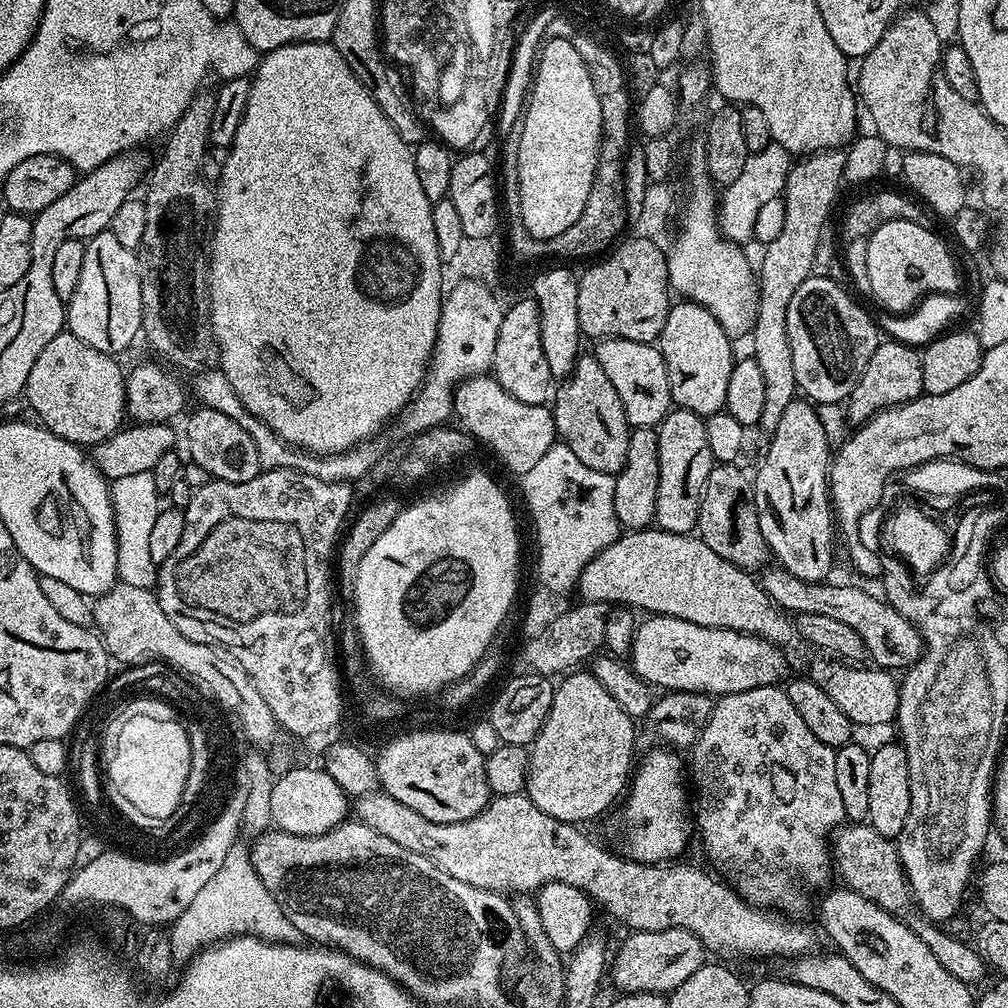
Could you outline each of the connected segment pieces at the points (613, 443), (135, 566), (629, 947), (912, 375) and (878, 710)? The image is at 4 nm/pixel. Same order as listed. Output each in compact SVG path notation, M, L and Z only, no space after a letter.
M581 355L574 370L559 388L556 404L551 405L557 437L583 465L615 477L622 466L626 466L630 425L622 410L622 398L618 398L618 390L614 390L610 378L606 378L606 370L602 370L595 355Z
M130 474L130 478L118 478L110 484L112 513L116 519L116 569L123 583L155 589L158 583L158 566L150 558L150 534L161 505L156 504L155 495L140 496L140 483L145 480L145 474Z
M671 928L657 932L632 932L610 960L610 980L620 987L621 993L655 992L667 994L673 992L694 970L706 962L706 945L695 932L685 928Z
M891 338L885 341L885 344L884 341L877 343L870 362L866 362L866 370L862 370L854 390L846 401L848 420L852 426L862 425L888 408L909 404L924 392L921 353L911 344L900 343L899 340Z
M828 662L832 664L816 664L810 672L811 679L816 681L816 685L830 698L834 698L834 703L838 705L838 710L846 714L846 718L852 720L853 725L860 724L892 724L896 718L896 711L900 706L900 685L897 677L891 671L885 670L879 666L849 666L844 662Z

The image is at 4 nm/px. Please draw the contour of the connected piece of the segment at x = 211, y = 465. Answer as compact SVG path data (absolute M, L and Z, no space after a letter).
M203 406L197 409L186 422L186 448L191 463L206 470L211 479L220 481L250 482L258 476L262 469L250 434L221 411Z

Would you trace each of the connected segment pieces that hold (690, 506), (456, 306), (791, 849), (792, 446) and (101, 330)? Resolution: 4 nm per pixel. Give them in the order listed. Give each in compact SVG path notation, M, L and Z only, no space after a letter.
M673 407L658 426L658 498L656 499L655 527L663 532L689 535L696 528L700 513L700 497L710 478L714 461L706 442L705 417L685 408Z
M470 282L460 284L448 304L448 310L440 314L436 344L418 393L418 411L432 420L432 428L441 427L451 419L455 405L454 384L491 371L498 330L505 313L490 300L488 294L491 290Z
M767 684L761 688L751 688L750 690L735 692L729 696L719 697L719 699L717 699L712 705L712 712L710 715L708 715L708 721L704 724L704 727L700 729L700 734L696 737L696 743L693 744L690 749L690 755L692 755L692 776L690 772L690 784L693 789L696 787L696 794L694 790L695 831L696 828L698 831L700 831L700 840L702 843L704 843L704 852L706 855L708 855L709 862L713 864L711 867L715 869L715 871L719 873L721 877L728 876L724 878L726 878L727 883L735 889L737 895L748 901L748 903L756 905L758 908L765 910L776 909L784 914L792 914L792 911L794 911L796 908L796 896L808 896L811 894L811 892L818 891L819 888L825 887L824 889L827 889L829 887L828 879L830 879L831 876L834 876L833 849L830 847L830 837L836 832L838 828L841 827L841 825L845 823L846 820L844 815L844 807L842 806L842 798L840 797L838 791L838 781L834 779L834 758L836 757L836 749L826 746L826 742L818 742L818 738L814 738L814 733L806 727L806 722L802 722L802 718L798 714L798 710L794 710L794 702L790 702L788 693L783 687Z
M804 398L792 400L790 406L786 406L786 410L782 414L782 419L778 421L778 426L770 433L769 440L772 441L768 444L768 453L765 454L764 461L761 462L760 469L757 470L756 476L754 472L754 503L756 505L756 512L760 516L762 538L768 543L769 553L774 557L775 563L779 565L779 567L790 570L790 574L794 574L798 578L802 578L811 584L818 584L829 579L828 571L832 568L832 532L834 536L834 509L832 507L830 489L828 487L828 470L830 467L828 432L824 429L824 424L820 421L820 416L815 410L817 411L817 409Z
M110 230L99 232L84 245L86 262L82 262L82 279L78 282L78 290L74 298L66 304L66 328L86 346L94 346L94 350L102 350L109 354L120 354L123 348L132 344L135 336L139 337L144 323L142 310L142 286L140 285L140 262L135 251L122 246Z

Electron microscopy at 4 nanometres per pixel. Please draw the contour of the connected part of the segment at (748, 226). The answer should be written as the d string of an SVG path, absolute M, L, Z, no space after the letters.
M768 144L766 150L753 152L746 158L746 166L730 182L722 192L718 200L718 223L725 239L734 244L747 245L747 240L754 237L754 222L758 222L758 213L765 202L773 198L781 198L788 175L792 169L794 157L782 146Z

